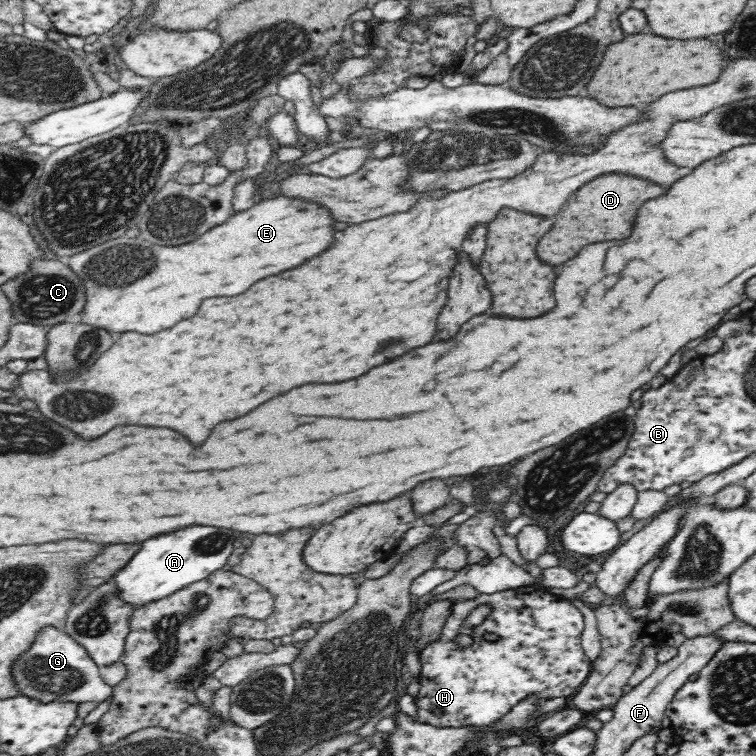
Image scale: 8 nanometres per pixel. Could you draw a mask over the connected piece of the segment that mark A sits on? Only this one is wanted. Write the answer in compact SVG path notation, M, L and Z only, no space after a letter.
M192 524L192 526L168 532L168 534L152 536L142 544L142 552L138 552L138 556L134 556L134 560L128 562L126 568L120 570L112 582L120 587L120 597L128 603L134 603L138 608L141 604L146 604L151 600L166 598L187 584L198 582L226 566L232 550L234 550L234 546L232 546L234 540L236 538L230 528L210 528L210 526L200 526L200 524Z

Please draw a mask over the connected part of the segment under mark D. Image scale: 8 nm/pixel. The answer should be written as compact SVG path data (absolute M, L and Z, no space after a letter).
M604 174L594 178L590 184L584 184L574 192L574 196L562 206L556 214L556 222L546 232L546 236L538 244L538 256L552 266L564 264L574 258L582 246L604 242L604 240L622 240L630 236L638 206L648 200L664 194L664 188L658 182L630 176L630 174Z

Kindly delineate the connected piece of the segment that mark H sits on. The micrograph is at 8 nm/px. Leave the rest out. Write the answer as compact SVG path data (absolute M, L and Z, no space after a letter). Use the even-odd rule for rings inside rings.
M540 585L502 590L491 596L478 593L473 598L452 600L450 614L441 630L441 640L424 648L419 654L421 671L418 681L421 688L415 698L418 713L423 722L436 727L488 727L500 722L506 714L512 712L514 706L528 698L535 698L538 706L558 696L571 698L588 678L592 666L592 661L581 647L584 627L582 613L575 606L570 605L566 598L554 595ZM482 602L493 604L492 615L473 629L462 627L466 615ZM460 634L472 637L474 644L465 649L458 647L452 639ZM486 634L494 634L498 640L487 640Z

